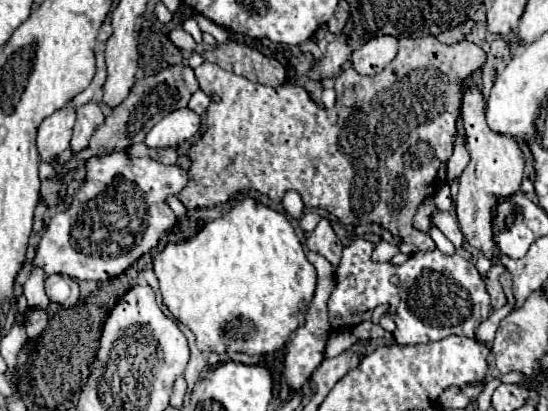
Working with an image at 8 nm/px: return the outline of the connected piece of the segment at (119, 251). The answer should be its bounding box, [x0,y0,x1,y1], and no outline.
[31,152,187,282]

